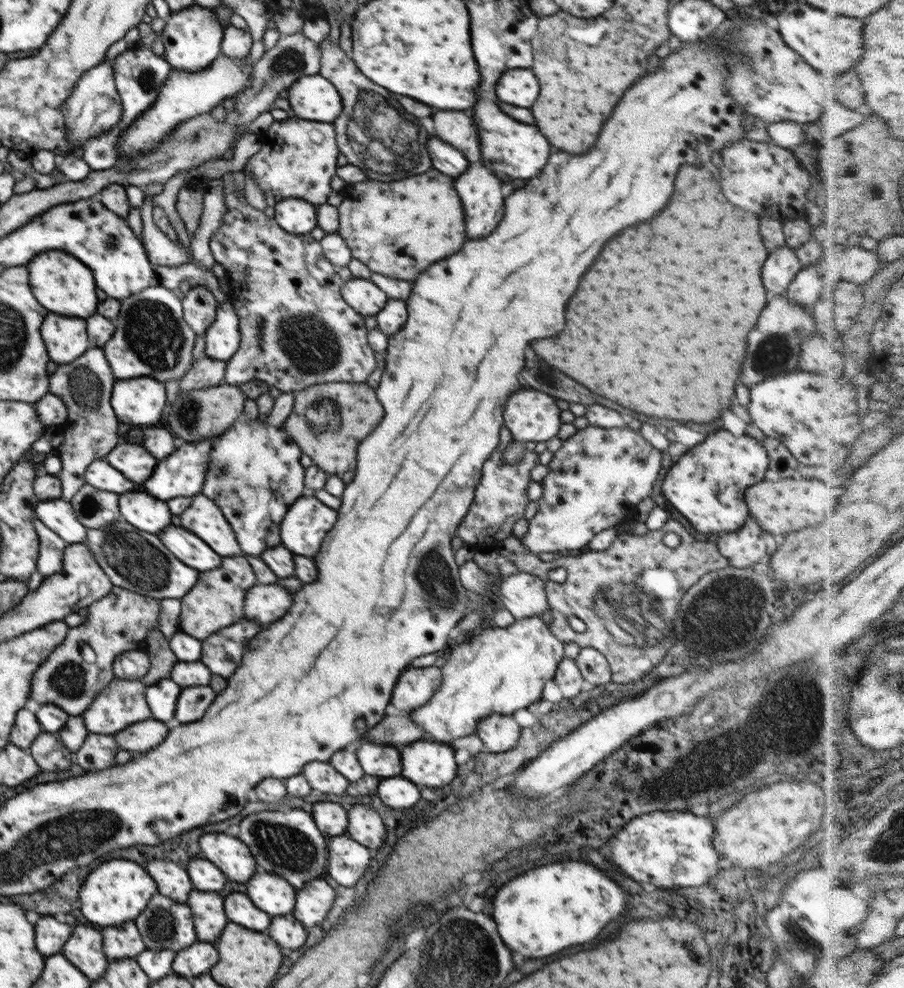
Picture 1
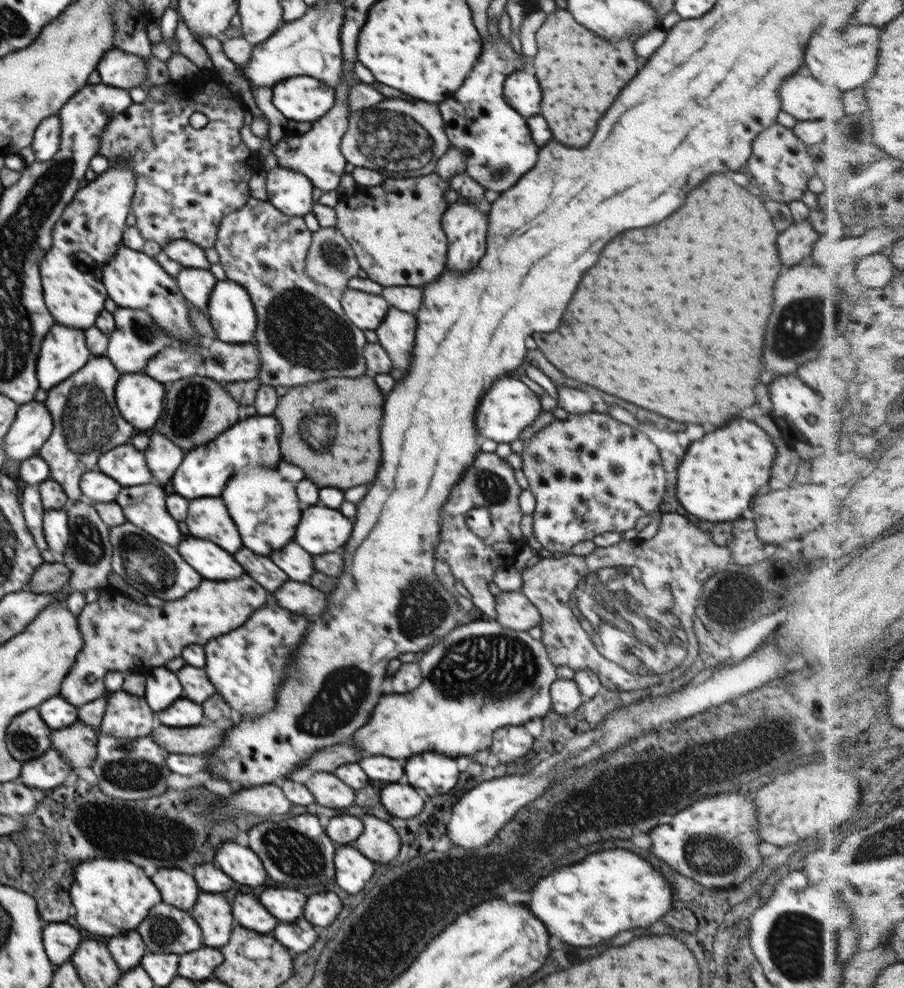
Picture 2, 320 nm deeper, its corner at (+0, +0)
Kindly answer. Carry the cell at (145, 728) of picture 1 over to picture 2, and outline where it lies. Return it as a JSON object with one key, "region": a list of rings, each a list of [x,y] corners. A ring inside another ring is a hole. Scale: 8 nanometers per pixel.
{"region":[[[220,718],[216,722],[205,720],[198,726],[190,727],[168,727],[161,724],[151,732],[150,737],[172,754],[206,755],[222,744],[222,736],[231,727],[231,722],[228,718]]]}

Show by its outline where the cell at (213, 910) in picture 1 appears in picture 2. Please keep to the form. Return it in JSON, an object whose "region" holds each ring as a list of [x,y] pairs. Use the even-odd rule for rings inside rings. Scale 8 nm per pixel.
{"region":[[[200,894],[190,914],[202,928],[206,946],[228,944],[234,920],[232,920],[232,908],[226,898],[222,898],[220,894]]]}

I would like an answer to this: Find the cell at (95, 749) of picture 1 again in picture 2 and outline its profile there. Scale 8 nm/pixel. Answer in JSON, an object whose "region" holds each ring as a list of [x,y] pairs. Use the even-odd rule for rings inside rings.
{"region":[[[100,731],[97,756],[91,768],[98,779],[99,789],[112,798],[122,800],[147,799],[166,792],[166,778],[170,769],[166,764],[169,752],[150,736],[128,740],[116,738]]]}

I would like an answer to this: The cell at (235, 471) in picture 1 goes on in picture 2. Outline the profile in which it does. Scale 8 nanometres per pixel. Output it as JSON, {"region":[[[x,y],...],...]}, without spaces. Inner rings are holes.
{"region":[[[249,468],[237,472],[224,488],[224,502],[232,520],[236,522],[242,542],[256,554],[268,557],[274,550],[280,550],[293,540],[303,508],[296,493],[296,484],[284,479],[278,469]]]}

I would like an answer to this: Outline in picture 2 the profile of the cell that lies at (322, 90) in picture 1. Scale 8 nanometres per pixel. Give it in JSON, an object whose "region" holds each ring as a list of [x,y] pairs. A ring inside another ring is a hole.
{"region":[[[296,76],[277,82],[272,88],[272,104],[296,122],[314,122],[322,118],[335,103],[335,90],[310,76]]]}

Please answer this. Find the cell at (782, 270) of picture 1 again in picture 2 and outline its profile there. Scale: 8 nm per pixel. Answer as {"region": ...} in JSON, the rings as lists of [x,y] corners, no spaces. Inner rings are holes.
{"region":[[[808,219],[792,224],[778,236],[778,252],[782,262],[794,266],[800,264],[802,258],[807,260],[812,255],[814,244],[820,240]]]}

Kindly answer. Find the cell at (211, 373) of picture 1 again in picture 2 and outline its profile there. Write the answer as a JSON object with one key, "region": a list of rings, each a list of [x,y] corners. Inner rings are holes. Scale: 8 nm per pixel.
{"region":[[[216,339],[205,351],[206,377],[217,382],[248,381],[258,376],[260,354],[254,343],[228,344]]]}

